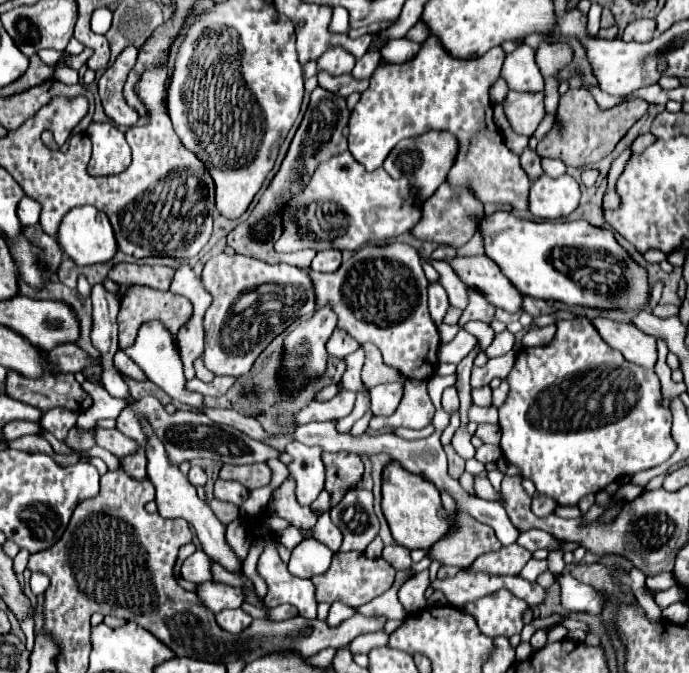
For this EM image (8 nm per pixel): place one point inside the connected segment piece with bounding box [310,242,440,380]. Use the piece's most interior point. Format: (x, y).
(379, 294)

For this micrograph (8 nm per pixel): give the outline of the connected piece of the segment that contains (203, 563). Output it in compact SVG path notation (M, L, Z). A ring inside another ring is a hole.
M196 550L192 556L188 556L180 568L182 578L190 582L206 582L210 580L210 558L202 552Z

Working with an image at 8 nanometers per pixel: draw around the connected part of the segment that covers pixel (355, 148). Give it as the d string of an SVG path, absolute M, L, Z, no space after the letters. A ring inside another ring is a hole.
M430 34L414 60L404 62L404 64L386 64L386 66L376 68L376 72L370 78L370 86L362 92L350 116L350 134L348 134L350 154L360 164L364 164L368 170L376 170L382 166L386 154L402 138L414 138L428 130L446 130L446 132L452 132L458 140L458 154L448 172L448 184L452 188L468 188L482 204L502 202L502 204L510 204L512 210L526 210L530 180L520 164L518 154L514 154L506 146L502 130L494 124L492 104L488 96L492 84L500 76L502 62L504 62L504 50L500 46L492 48L480 58L460 60L460 58L454 58L450 52L446 52L446 48L442 46L436 34Z

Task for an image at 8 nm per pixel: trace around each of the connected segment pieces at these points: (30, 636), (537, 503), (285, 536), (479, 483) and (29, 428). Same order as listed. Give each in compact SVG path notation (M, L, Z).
M26 618L20 621L20 625L26 636L26 648L28 648L31 654L33 652L35 640L34 620L32 618Z
M536 494L532 498L532 512L536 516L548 516L552 514L556 508L556 500L554 498L548 498L548 496L542 496L542 494Z
M288 526L288 528L280 530L280 532L276 532L276 538L278 538L278 542L282 542L288 550L292 550L292 548L302 540L302 536L300 536L300 532L298 532L296 526Z
M474 476L474 492L486 500L498 500L498 496L486 476Z
M12 420L12 422L2 426L2 434L6 440L14 440L14 438L20 438L24 434L38 434L38 430L40 430L40 424L24 422L24 420Z

